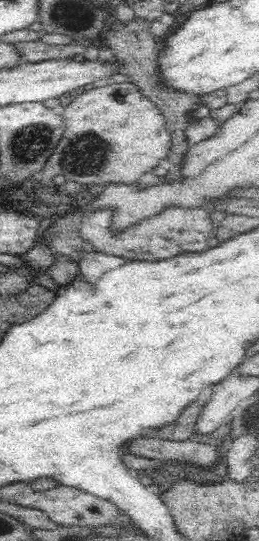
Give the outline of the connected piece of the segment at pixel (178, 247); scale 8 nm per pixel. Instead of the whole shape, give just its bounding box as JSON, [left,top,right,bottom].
[79,206,214,260]

